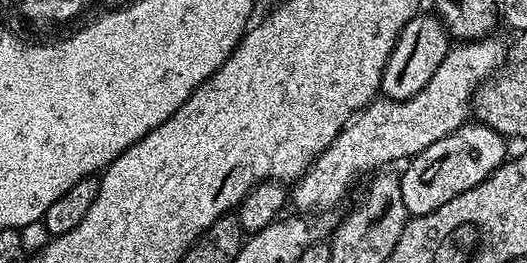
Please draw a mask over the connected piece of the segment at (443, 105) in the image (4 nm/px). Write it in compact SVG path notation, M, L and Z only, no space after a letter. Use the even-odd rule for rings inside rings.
M496 38L473 39L456 45L460 47L453 46L442 65L438 65L434 77L430 77L426 89L414 93L409 99L377 97L352 116L344 132L317 157L308 171L295 180L290 191L291 206L296 206L300 213L328 211L347 197L356 179L396 165L392 163L399 159L411 160L413 155L434 145L434 141L463 127L473 114L472 99L476 90L505 66L504 43Z

